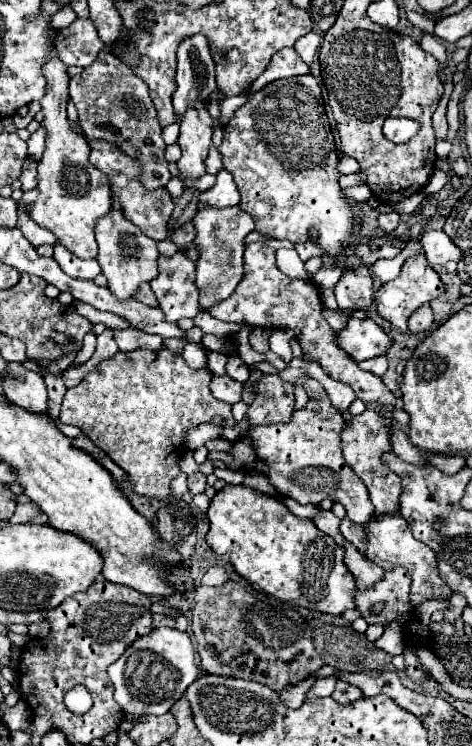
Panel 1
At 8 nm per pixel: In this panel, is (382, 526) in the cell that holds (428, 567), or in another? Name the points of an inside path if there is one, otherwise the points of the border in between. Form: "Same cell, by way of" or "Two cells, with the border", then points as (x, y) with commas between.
Same cell, by way of (386, 538)

